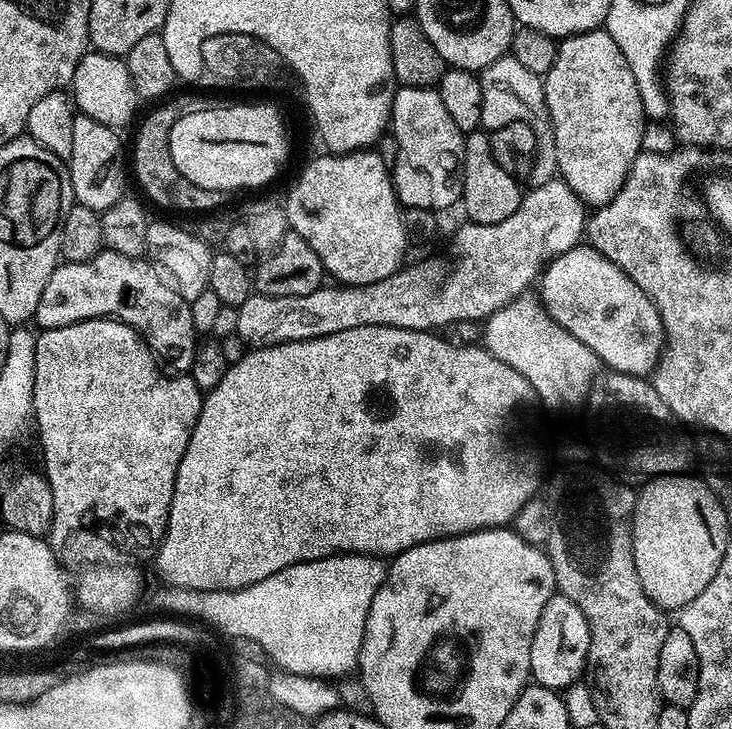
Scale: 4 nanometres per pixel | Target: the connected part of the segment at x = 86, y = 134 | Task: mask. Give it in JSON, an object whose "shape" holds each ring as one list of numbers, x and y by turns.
{"shape":[[74,115,74,150,72,159,67,161,68,173,72,179,72,195,79,203,85,204,87,208,93,208,95,212,101,213,114,202,118,202,125,195,124,172,126,176,126,148,120,145,121,133,110,126,102,126,102,122,94,122,89,116]]}

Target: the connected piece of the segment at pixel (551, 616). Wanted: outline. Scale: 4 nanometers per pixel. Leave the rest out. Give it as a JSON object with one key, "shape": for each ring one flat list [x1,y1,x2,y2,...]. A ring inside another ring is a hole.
{"shape":[[553,594,538,618,534,638,530,642,530,676,533,681,547,688,565,690,585,675,590,650,590,626,586,614,570,602,570,598]]}

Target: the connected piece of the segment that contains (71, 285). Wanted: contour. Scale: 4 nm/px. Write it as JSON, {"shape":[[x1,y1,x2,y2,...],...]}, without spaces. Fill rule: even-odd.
{"shape":[[101,250,89,260,69,260,56,265,54,274,50,274,50,282,46,282,46,290,42,290,42,299,38,301,34,317,37,329,70,326,80,320,101,318,115,318,123,324,129,324,161,361,169,360,177,368,177,373,184,374,191,369,198,333,194,318,190,318,190,303,177,294,175,287,147,259]]}

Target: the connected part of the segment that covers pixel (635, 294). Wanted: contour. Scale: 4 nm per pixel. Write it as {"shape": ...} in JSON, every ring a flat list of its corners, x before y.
{"shape":[[579,244,571,250,548,262,538,280,538,299,544,308,578,342,590,346,601,365,609,364,608,368,616,372,623,372,627,377,647,377,655,368,664,348,664,327,656,309,656,304,620,267,614,266,600,251,596,251,589,244]]}

